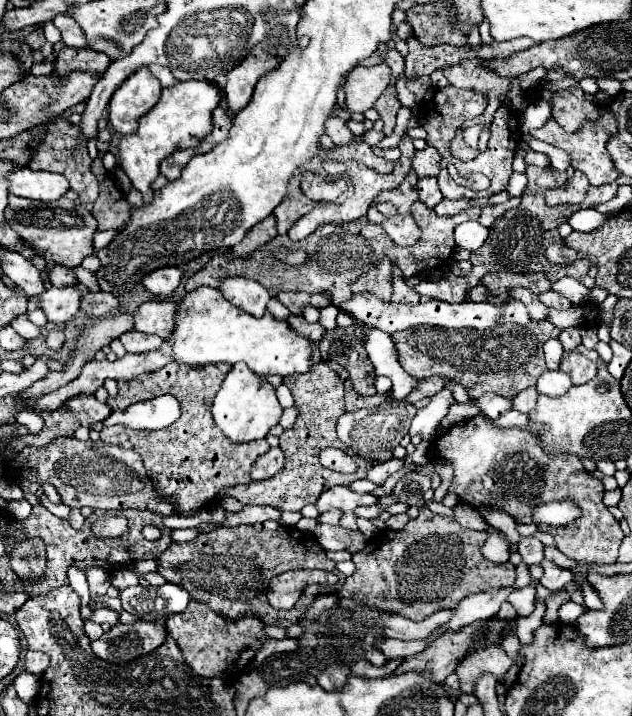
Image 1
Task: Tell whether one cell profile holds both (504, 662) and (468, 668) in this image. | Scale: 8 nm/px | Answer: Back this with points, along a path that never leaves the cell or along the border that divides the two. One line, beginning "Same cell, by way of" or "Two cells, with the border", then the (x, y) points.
Same cell, by way of (486, 663)

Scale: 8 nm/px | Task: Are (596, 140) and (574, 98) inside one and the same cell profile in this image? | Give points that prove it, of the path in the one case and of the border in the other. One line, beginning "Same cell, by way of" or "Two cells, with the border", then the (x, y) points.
Two cells, with the border (552, 117), (556, 119), (558, 124), (564, 127), (566, 132), (576, 133), (587, 124), (592, 125), (599, 122), (602, 113), (599, 109), (600, 106)

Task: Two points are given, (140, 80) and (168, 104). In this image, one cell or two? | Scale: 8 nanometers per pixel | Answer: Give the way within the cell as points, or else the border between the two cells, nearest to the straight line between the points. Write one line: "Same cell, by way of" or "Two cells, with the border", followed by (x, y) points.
Two cells, with the border (120, 137), (137, 130), (138, 118), (141, 118), (158, 103), (163, 88)

